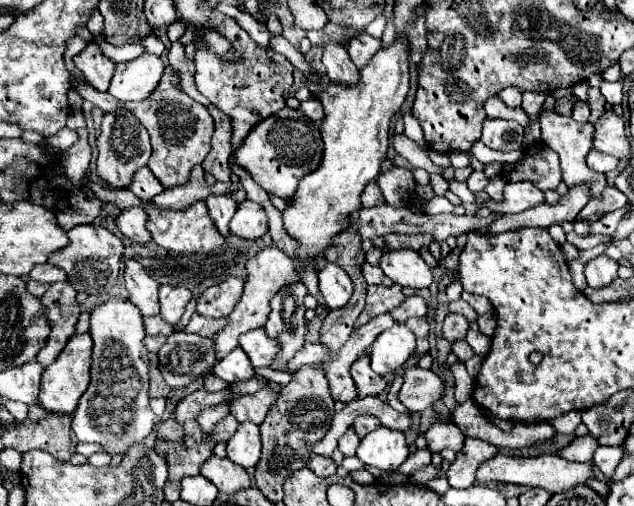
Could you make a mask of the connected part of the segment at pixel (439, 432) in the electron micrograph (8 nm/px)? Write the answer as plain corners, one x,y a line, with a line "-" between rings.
445,422
445,424
433,424
425,432
425,438
427,438
427,448
433,454
441,454
443,450
453,450
457,454
459,448
463,448
465,434
453,422

